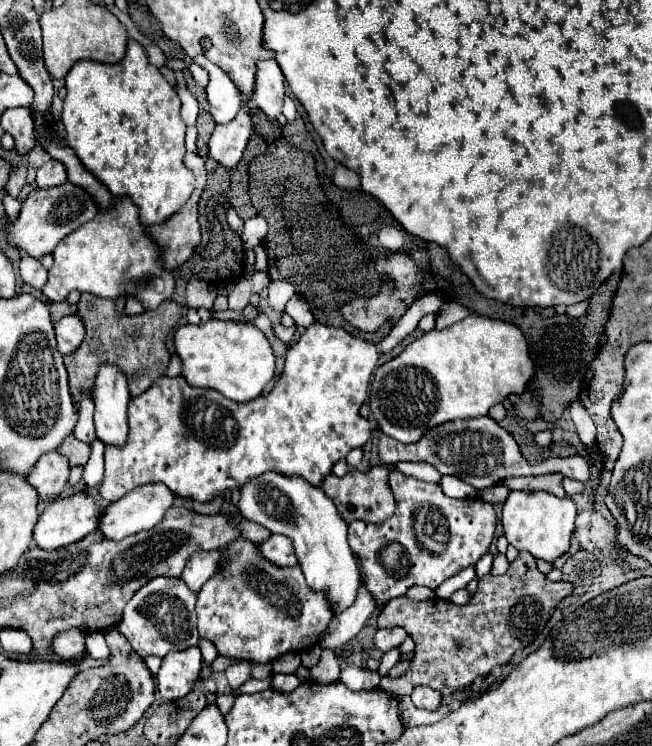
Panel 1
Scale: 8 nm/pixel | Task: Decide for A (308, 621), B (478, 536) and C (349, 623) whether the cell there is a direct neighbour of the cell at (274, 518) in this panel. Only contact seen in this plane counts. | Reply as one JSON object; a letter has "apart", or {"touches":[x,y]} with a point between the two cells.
{"A":{"touches":[315,590]},"B":{"touches":[354,554]},"C":{"touches":[352,603]}}

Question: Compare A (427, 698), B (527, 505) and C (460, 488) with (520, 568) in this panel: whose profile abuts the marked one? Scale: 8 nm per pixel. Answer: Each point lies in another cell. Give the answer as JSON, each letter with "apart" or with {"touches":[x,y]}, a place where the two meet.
{"A":{"touches":[427,686]},"B":{"touches":[530,554]},"C":"apart"}

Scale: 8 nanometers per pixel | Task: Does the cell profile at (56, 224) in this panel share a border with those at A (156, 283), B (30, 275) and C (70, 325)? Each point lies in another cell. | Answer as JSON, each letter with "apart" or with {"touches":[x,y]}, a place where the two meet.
{"A":{"touches":[75,230]},"B":{"touches":[30,256]},"C":"apart"}

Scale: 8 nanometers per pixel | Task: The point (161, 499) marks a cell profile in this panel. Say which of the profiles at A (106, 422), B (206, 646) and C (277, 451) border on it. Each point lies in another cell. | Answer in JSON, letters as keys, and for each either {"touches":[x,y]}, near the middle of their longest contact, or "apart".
{"A":"apart","B":"apart","C":{"touches":[144,485]}}

